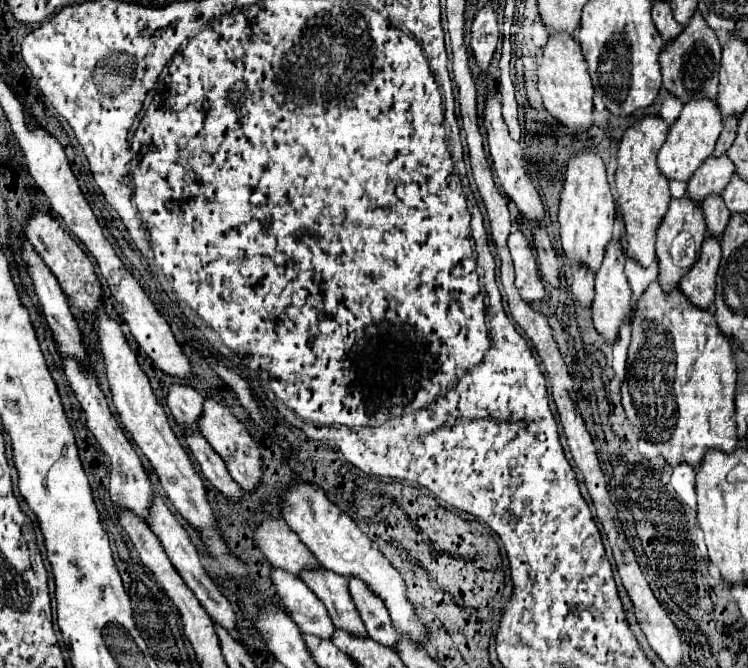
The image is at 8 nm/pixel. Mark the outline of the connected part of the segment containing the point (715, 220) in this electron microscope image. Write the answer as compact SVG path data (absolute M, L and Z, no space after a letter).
M709 197L709 201L705 201L705 221L707 221L709 235L719 237L725 231L729 217L731 213L729 209L725 209L725 203L721 201L721 197Z

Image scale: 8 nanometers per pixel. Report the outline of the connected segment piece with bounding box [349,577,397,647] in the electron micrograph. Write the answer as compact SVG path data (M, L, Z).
M349 577L349 593L367 627L369 637L387 647L393 647L397 641L397 631L389 619L385 603L379 597L373 597L369 587L363 581L357 581L357 577Z

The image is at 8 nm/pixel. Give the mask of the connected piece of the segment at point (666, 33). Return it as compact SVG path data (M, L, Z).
M655 1L653 3L653 23L655 23L657 31L661 33L663 41L669 41L683 31L683 25L677 23L673 17L669 1Z

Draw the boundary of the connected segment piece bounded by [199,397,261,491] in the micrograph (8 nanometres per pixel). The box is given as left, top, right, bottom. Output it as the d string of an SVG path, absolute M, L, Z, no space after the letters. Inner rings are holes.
M207 397L205 403L203 403L201 419L199 419L199 431L211 443L211 447L223 457L231 477L239 483L239 487L245 489L245 491L255 489L255 485L259 483L259 477L261 477L261 473L259 473L259 469L261 469L261 455L259 455L259 449L257 449L255 441L251 439L249 431L245 429L243 423L237 421L237 417L231 413L231 409L221 405L221 403L217 403L215 399Z

